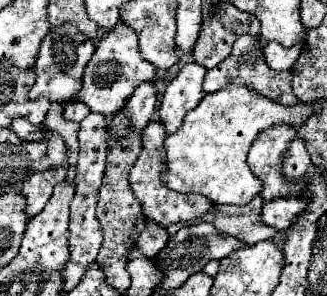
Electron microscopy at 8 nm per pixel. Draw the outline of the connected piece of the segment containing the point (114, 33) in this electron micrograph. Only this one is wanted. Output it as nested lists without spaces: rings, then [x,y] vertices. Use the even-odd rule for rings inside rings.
[[[118,23],[108,35],[102,37],[92,59],[88,61],[84,71],[84,87],[76,95],[76,101],[86,103],[94,113],[112,117],[126,105],[126,101],[130,99],[130,95],[138,85],[156,81],[158,81],[156,67],[150,65],[150,61],[144,61],[144,57],[140,55],[136,33],[128,25]]]

